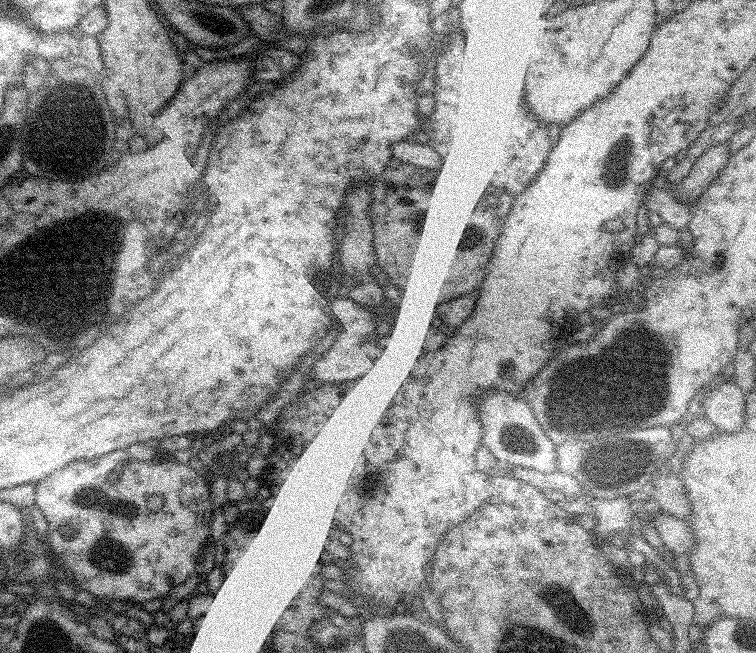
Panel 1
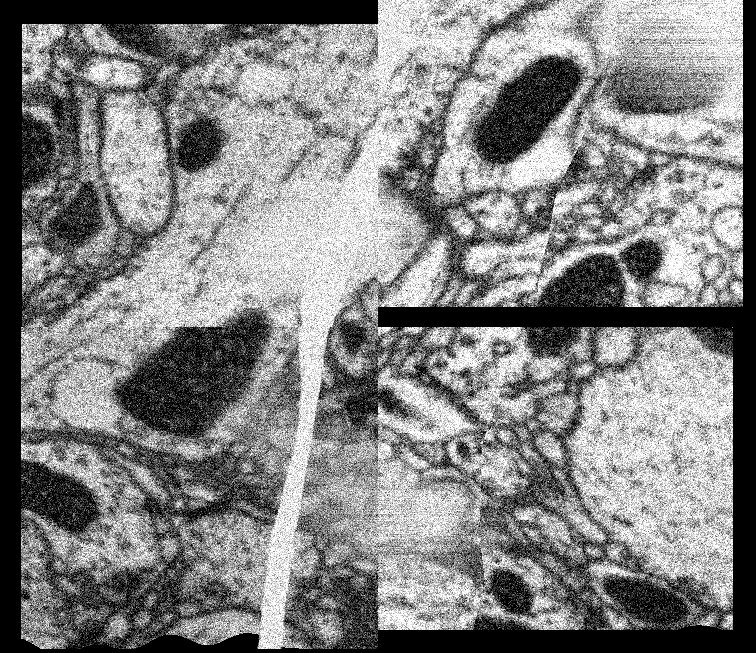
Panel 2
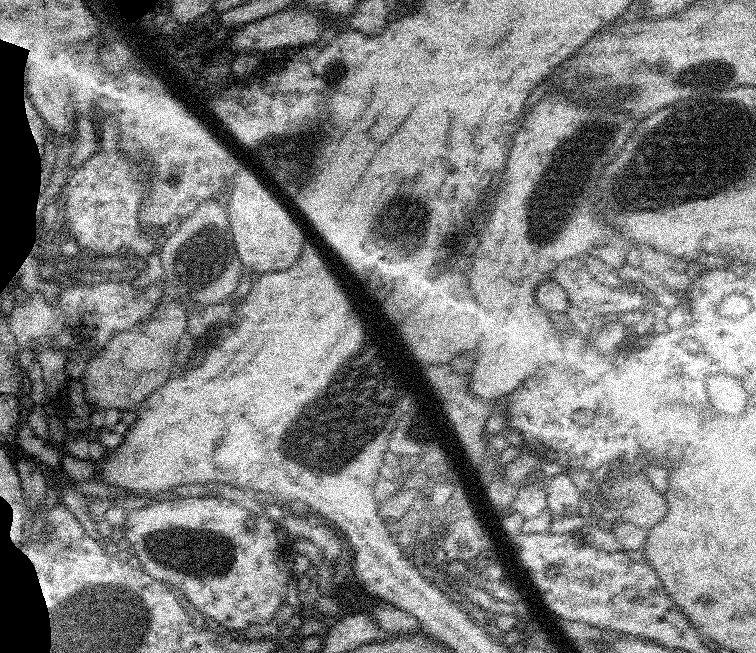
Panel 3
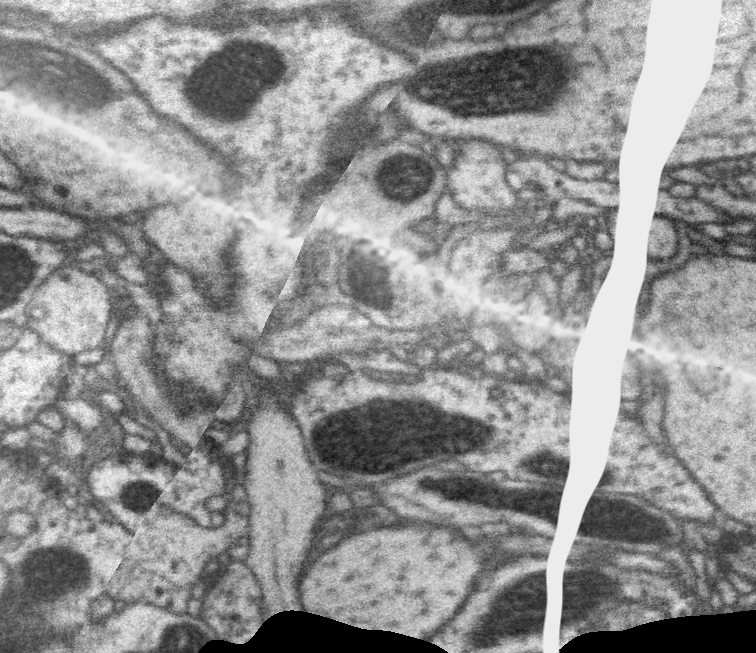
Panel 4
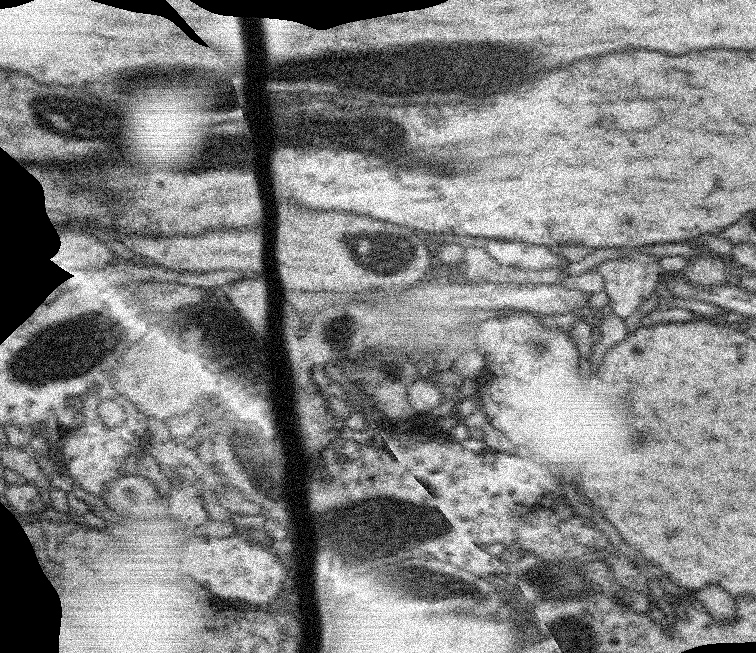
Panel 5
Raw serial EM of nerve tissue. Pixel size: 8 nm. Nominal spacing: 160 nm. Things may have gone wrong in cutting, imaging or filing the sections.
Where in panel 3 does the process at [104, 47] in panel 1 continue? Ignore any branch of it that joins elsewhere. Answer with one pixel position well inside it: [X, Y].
[266, 228]

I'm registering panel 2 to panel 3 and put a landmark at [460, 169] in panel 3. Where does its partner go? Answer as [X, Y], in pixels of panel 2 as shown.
[398, 109]

